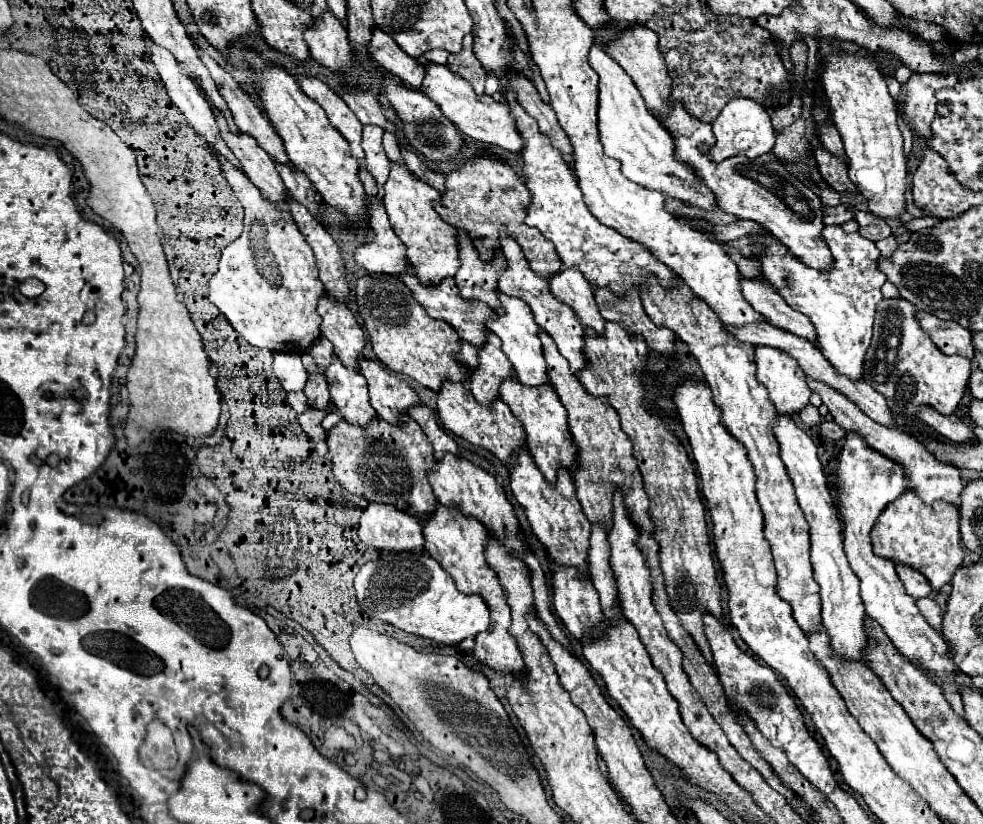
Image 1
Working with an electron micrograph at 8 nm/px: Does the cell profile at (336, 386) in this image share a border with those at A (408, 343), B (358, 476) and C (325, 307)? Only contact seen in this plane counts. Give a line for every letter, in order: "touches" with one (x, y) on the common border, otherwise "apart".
A: apart
B: touches (358, 424)
C: touches (344, 364)

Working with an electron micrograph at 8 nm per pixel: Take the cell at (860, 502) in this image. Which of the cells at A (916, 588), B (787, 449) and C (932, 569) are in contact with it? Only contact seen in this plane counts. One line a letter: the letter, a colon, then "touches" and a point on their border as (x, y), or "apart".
A: touches (902, 584)
B: touches (850, 566)
C: touches (874, 526)

